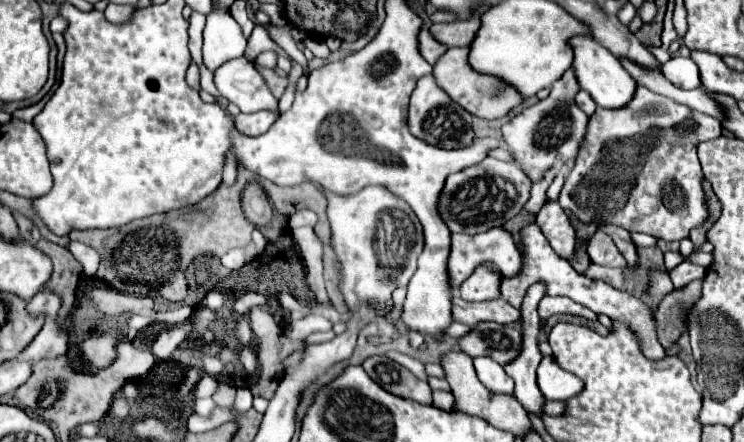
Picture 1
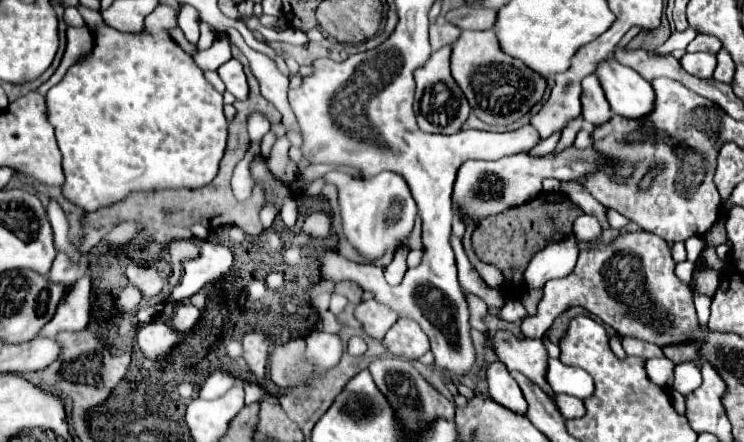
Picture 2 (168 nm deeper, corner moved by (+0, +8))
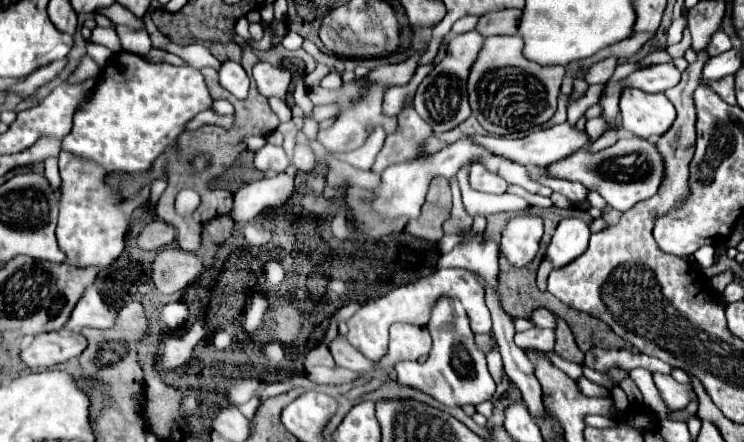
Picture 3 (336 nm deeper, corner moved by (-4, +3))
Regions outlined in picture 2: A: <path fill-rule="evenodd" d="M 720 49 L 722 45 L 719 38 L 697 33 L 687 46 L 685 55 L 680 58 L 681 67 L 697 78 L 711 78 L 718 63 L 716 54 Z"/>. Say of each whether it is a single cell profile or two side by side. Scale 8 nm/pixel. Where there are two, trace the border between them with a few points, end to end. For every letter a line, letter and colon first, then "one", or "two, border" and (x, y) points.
A: two, border (686, 52), (708, 51), (715, 54)

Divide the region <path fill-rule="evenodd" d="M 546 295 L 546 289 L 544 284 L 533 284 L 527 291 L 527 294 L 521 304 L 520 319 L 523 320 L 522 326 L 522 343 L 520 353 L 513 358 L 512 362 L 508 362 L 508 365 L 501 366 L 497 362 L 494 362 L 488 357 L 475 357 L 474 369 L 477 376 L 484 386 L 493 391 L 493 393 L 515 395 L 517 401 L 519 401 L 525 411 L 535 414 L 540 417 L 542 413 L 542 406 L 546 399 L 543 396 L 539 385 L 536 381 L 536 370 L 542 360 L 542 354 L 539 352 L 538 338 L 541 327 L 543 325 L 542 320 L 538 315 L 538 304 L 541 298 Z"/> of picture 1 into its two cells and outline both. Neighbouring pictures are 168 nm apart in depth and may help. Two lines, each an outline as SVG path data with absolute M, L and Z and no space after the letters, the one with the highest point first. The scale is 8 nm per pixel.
M542 283L533 284L533 286L529 288L529 291L527 291L520 310L520 319L523 320L522 326L520 327L522 329L521 350L520 353L513 358L512 362L508 362L508 365L503 366L505 373L514 381L513 395L515 395L517 401L525 408L525 411L531 412L537 417L540 417L540 413L543 412L542 406L546 401L536 381L536 370L542 360L542 354L539 352L538 338L543 325L538 315L538 304L545 295L546 289Z
M475 357L474 369L479 380L493 393L513 395L514 381L505 373L501 364L488 357Z

